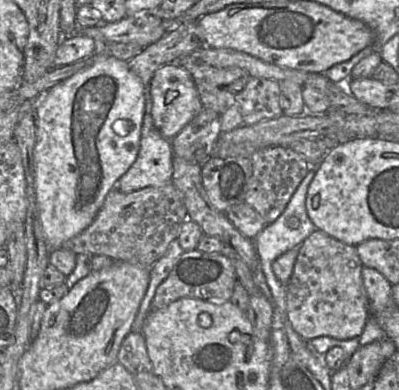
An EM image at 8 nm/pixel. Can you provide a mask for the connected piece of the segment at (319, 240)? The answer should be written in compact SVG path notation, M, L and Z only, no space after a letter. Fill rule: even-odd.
M315 230L303 241L287 284L286 295L287 318L301 338L311 341L327 336L348 340L361 336L369 318L369 302L362 278L363 267L357 246L335 239L322 230Z

